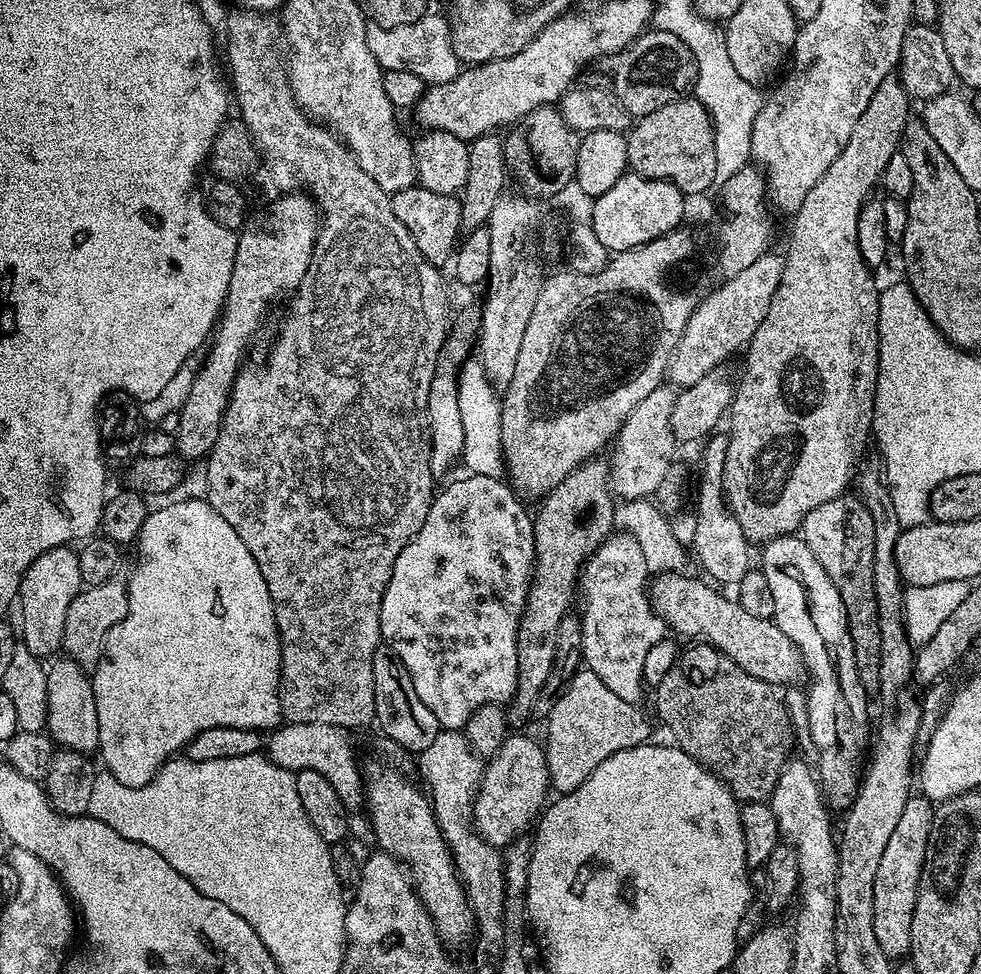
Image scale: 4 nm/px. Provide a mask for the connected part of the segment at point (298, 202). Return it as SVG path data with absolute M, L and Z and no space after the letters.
M300 190L277 197L256 217L252 216L236 237L234 270L230 274L228 297L224 299L211 337L208 357L201 368L195 369L189 397L179 409L180 421L174 433L174 452L184 462L203 461L212 451L220 426L224 423L224 411L228 409L228 398L232 384L236 381L236 373L245 363L244 355L252 339L259 334L260 323L268 307L283 292L288 294L295 290L310 266L318 231L318 209L312 197Z

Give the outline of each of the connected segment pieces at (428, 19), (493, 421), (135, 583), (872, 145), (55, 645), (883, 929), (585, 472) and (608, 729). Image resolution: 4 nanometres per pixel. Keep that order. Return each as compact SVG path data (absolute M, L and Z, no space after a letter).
M426 14L418 18L418 22L410 22L406 26L383 28L381 24L368 24L368 45L379 62L381 69L393 72L406 70L410 74L418 74L425 85L450 82L462 71L462 61L452 49L452 29L443 15Z
M472 358L464 364L460 372L460 389L456 392L456 404L460 407L459 427L464 429L464 447L462 449L462 464L473 476L505 475L504 447L500 437L500 405L501 397L484 374L484 366L479 359Z
M207 499L176 500L173 504L164 504L160 509L149 511L140 535L135 541L136 565L128 576L128 609L126 618L119 620L108 632L104 643L104 656L100 665L91 673L94 702L98 710L98 756L104 759L103 767L114 774L122 786L137 788L146 786L156 777L156 771L166 761L173 759L202 730L214 726L234 726L235 728L256 728L260 724L272 726L278 720L278 626L274 618L274 606L266 578L254 562L254 554L246 550L246 542L238 538L234 526L222 518L208 505Z
M895 75L886 77L878 86L878 90L874 90L866 110L862 110L862 118L854 122L854 130L850 130L850 142L842 146L842 154L834 158L830 170L826 170L826 174L818 178L818 186L814 186L814 190L806 194L806 202L802 202L800 209L791 217L792 233L788 236L788 253L784 252L782 256L784 269L781 281L774 291L766 316L754 332L752 340L746 345L748 365L744 368L744 377L739 377L736 398L730 409L732 432L730 431L728 436L725 458L724 497L729 511L737 519L749 542L767 542L779 536L793 535L803 525L806 514L814 510L814 506L822 506L822 502L830 502L830 498L845 495L849 491L848 483L852 480L852 471L855 470L864 447L870 444L872 410L876 403L876 374L880 366L880 292L872 281L873 269L869 268L862 258L862 250L858 250L858 218L862 206L873 195L872 187L880 184L880 176L886 170L886 162L890 162L890 158L900 147L900 139L910 119L908 104L910 105L908 91L900 85L899 79Z
M64 545L52 547L31 563L23 574L17 592L18 608L22 620L22 646L39 658L55 655L64 641L66 613L70 603L83 588L81 571L78 568L77 551Z
M922 794L909 795L902 815L886 841L886 850L882 850L878 874L874 874L874 935L878 937L878 946L882 946L882 954L890 958L904 958L912 951L910 922L914 922L914 904L918 902L918 882L933 815L933 801Z
M593 458L578 466L554 490L539 501L540 509L534 512L534 546L536 566L532 570L532 585L524 612L520 615L520 628L516 632L518 646L518 682L516 692L506 705L508 723L520 730L532 716L536 699L552 672L556 660L556 644L552 635L560 628L568 607L572 604L572 592L577 591L580 573L596 547L614 532L614 493L610 487L610 464L607 459Z
M586 666L574 673L548 712L548 737L542 740L551 791L563 794L578 790L610 754L649 743L652 724L640 707L639 703L631 704L626 698L618 698L618 694L609 690L606 682Z

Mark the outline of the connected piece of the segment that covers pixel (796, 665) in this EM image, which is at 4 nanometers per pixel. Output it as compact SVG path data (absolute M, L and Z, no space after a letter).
M662 572L659 573L651 581L648 589L648 596L652 599L652 609L664 619L665 625L669 629L672 628L676 632L681 632L684 636L697 636L697 641L705 644L711 644L713 648L717 648L722 654L726 654L738 666L742 666L742 670L746 670L746 674L754 674L754 678L758 678L762 682L773 686L781 686L780 684L796 684L799 680L805 679L804 659L799 650L794 646L794 642L790 642L790 638L786 638L786 634L782 634L782 630L778 630L775 620L756 618L745 611L736 598L731 595L723 596L719 592L719 587L713 586L711 583L703 584L700 580L688 576L684 572Z

